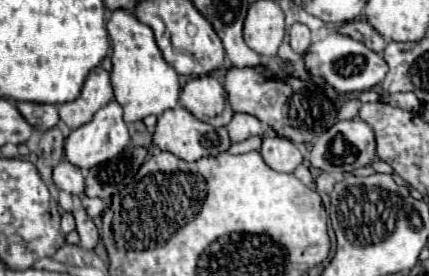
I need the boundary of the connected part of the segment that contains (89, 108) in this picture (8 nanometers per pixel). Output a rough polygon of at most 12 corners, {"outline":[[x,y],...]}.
{"outline":[[96,66],[80,96],[60,104],[72,130],[90,122],[112,100],[110,76]]}

